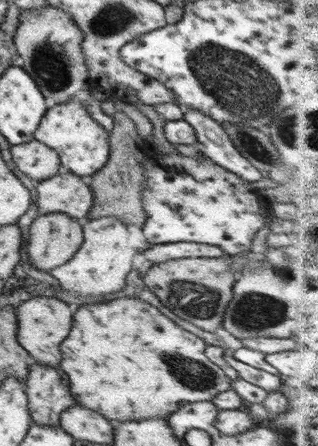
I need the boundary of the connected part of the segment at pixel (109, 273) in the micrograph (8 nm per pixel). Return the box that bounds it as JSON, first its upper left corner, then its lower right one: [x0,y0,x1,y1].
[48,217,133,297]

